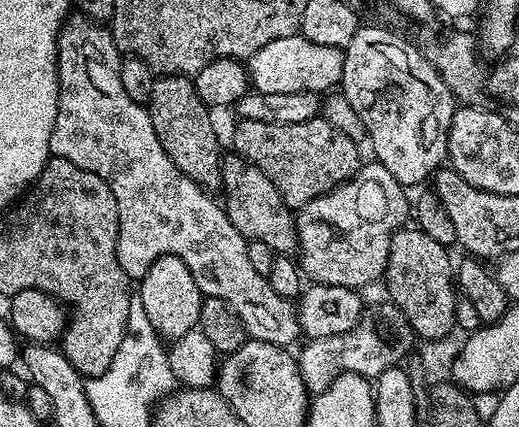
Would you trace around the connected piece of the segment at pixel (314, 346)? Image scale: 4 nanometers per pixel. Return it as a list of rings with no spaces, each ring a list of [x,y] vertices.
[[[394,306],[386,307],[375,317],[364,314],[359,319],[359,325],[345,334],[330,336],[324,340],[306,341],[307,345],[297,352],[297,359],[308,393],[325,391],[331,380],[341,372],[356,372],[368,378],[380,376],[387,368],[396,367],[412,351],[413,333],[411,325],[403,317],[403,311]]]

